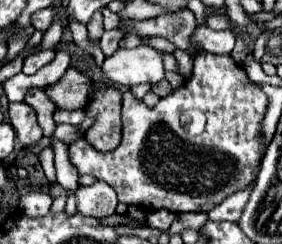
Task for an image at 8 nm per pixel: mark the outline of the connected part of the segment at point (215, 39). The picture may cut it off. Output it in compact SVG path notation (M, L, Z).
M196 26L194 34L190 36L192 42L196 42L202 50L214 52L214 54L230 54L234 50L234 34L230 30L210 30L208 26Z

